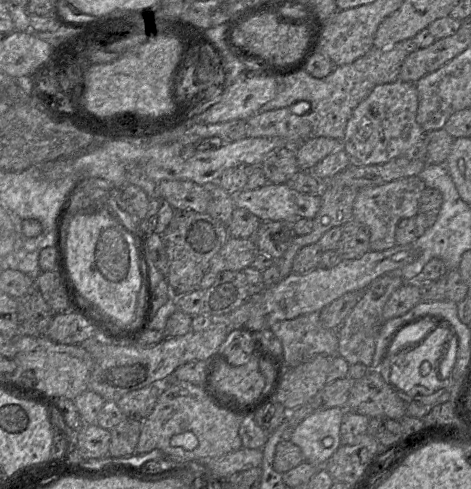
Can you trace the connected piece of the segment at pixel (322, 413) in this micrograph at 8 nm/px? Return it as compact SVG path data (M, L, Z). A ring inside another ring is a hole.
M339 407L316 410L293 428L290 441L301 449L304 461L324 467L341 446L340 428L344 414L345 409Z

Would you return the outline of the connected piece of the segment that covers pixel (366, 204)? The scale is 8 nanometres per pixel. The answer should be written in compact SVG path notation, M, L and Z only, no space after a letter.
M411 176L359 190L353 205L353 219L369 229L370 250L383 251L396 245L395 232L398 223L403 219L416 217L425 188L425 183L418 176Z

